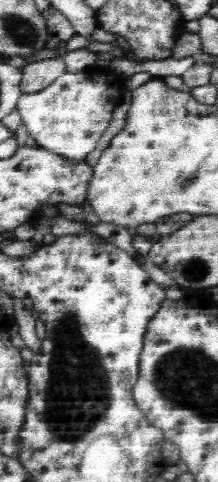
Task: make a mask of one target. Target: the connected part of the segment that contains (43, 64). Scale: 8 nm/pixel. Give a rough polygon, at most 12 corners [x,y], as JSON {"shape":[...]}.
{"shape":[[63,57],[24,68],[21,89],[36,93],[63,74]]}

